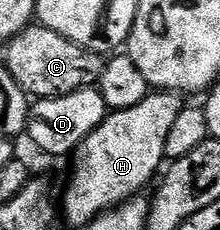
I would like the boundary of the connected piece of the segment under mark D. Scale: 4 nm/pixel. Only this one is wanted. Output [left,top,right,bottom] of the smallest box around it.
[26,86,109,158]

